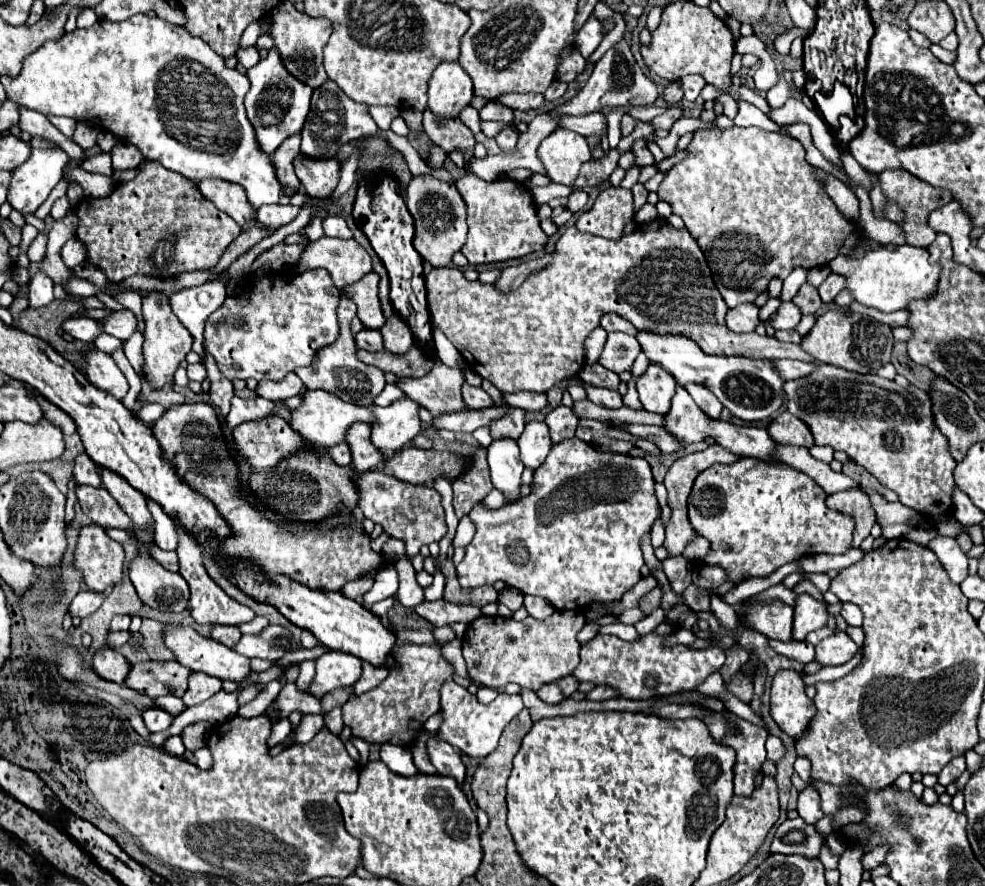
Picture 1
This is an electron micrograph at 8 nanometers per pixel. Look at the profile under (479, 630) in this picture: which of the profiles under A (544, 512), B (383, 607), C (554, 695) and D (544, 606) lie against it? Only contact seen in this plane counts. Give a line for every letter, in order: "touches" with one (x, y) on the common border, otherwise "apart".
A: touches (569, 610)
B: apart
C: touches (545, 684)
D: touches (541, 618)

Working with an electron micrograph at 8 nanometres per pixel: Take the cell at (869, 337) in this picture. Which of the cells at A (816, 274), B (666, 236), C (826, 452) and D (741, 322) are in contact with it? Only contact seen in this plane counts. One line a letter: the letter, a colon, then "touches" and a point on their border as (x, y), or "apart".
A: apart
B: touches (807, 352)
C: apart
D: apart

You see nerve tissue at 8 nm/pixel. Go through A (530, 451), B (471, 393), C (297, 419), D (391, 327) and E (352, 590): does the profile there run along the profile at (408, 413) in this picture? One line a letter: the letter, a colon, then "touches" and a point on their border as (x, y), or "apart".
A: apart
B: apart
C: touches (371, 415)
D: apart
E: apart

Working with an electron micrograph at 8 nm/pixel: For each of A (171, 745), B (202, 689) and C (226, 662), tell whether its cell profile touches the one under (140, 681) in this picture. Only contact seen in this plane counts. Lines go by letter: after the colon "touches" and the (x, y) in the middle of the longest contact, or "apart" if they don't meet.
A: apart
B: touches (187, 684)
C: touches (183, 665)

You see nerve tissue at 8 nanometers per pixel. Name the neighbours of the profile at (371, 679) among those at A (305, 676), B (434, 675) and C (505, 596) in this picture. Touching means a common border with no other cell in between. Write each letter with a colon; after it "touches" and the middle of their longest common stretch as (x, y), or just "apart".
A: apart
B: touches (375, 686)
C: apart

